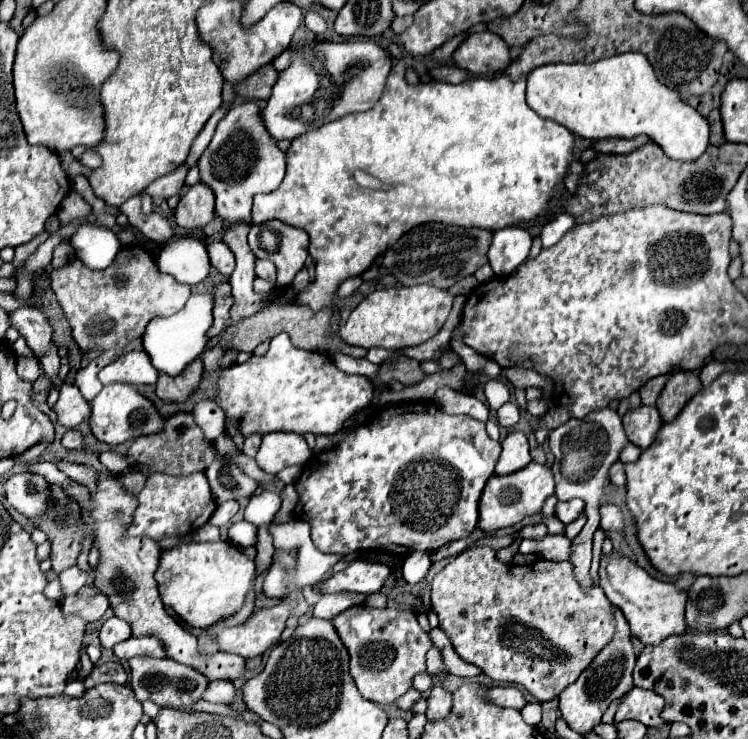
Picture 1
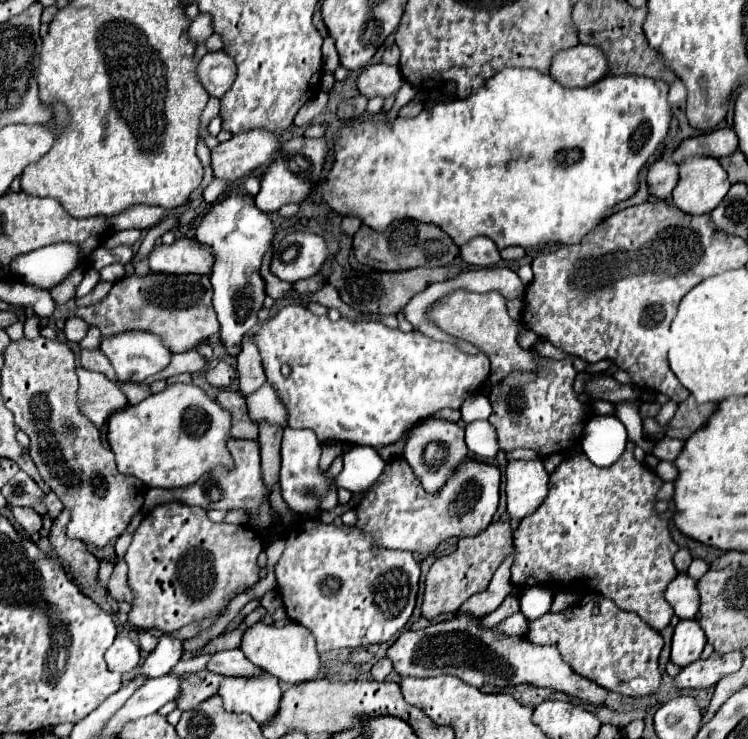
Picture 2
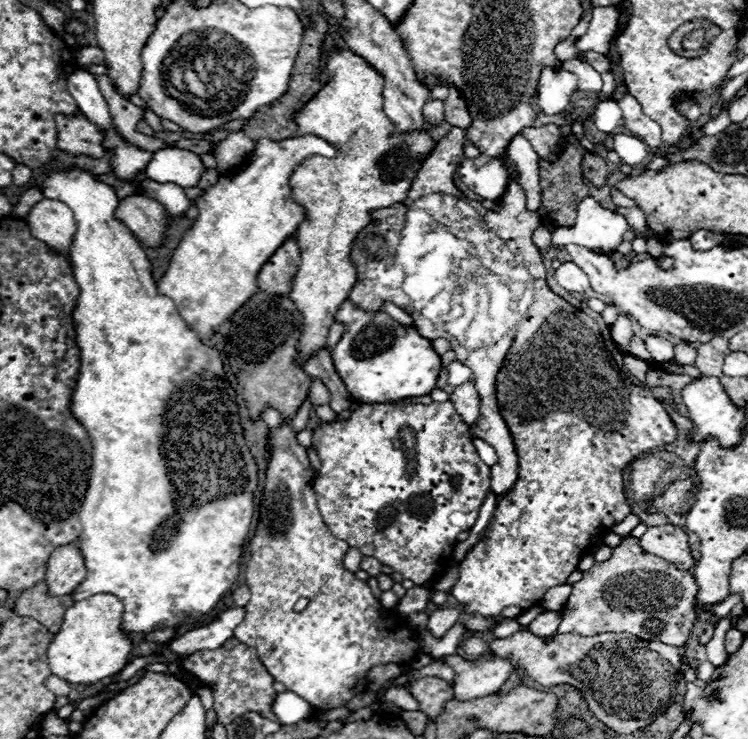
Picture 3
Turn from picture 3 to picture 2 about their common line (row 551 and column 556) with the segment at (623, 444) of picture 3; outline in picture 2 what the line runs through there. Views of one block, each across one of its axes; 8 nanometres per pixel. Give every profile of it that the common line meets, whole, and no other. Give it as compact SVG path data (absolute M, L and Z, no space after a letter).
M632 442L626 444L620 460L608 468L598 468L586 454L564 460L550 476L550 496L542 508L526 516L514 530L518 554L512 564L512 584L520 588L528 582L554 582L560 588L592 588L610 598L620 610L636 612L650 628L662 632L674 616L672 606L664 598L664 590L678 576L672 562L678 546L668 532L668 522L656 510L656 494L660 488L662 480L636 462Z

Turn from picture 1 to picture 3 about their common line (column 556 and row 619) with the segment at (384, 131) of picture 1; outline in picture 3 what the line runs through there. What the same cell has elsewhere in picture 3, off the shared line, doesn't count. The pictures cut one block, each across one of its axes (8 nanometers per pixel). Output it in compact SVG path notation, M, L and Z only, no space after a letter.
M74 166L54 170L42 184L42 194L44 198L60 200L68 204L68 208L74 212L76 220L76 232L72 238L70 246L70 266L72 266L72 276L80 288L78 300L76 300L76 310L72 312L74 318L74 330L76 330L76 344L80 348L80 374L76 388L72 392L70 400L70 410L74 418L88 430L88 436L92 438L92 474L88 480L88 490L84 498L84 506L80 508L80 522L82 522L82 534L78 538L78 546L84 556L86 564L86 578L80 582L80 586L72 592L72 598L86 600L94 594L108 592L120 598L124 604L124 616L122 616L122 628L126 632L152 632L152 630L162 630L162 628L172 628L178 626L184 618L188 616L202 616L210 612L216 602L222 598L226 590L234 584L238 572L240 572L240 558L242 558L242 544L248 536L250 522L252 522L252 494L258 486L258 466L252 454L248 452L244 432L240 426L238 418L238 406L236 406L236 392L230 386L230 382L224 376L222 360L218 356L218 350L208 348L200 342L194 330L188 328L188 324L180 318L178 310L174 308L174 302L166 296L160 296L156 292L156 282L152 278L152 264L138 244L138 240L132 236L132 232L114 220L114 210L118 206L118 196L116 190L110 184L104 184L96 180L96 176L88 170L80 170Z

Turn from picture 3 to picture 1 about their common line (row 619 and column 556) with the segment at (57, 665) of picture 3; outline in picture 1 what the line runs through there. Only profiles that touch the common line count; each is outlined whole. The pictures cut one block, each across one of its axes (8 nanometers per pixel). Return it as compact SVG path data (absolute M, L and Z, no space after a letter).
M638 52L618 54L618 56L604 58L604 60L598 60L598 62L592 62L592 64L546 64L546 66L540 66L540 68L536 68L536 70L532 70L528 74L528 94L526 94L526 98L528 98L528 106L538 116L550 118L550 120L566 126L570 132L574 132L576 136L582 136L582 138L590 138L590 140L600 140L600 138L634 138L636 134L648 134L660 148L664 148L664 152L666 152L666 156L670 156L670 160L696 160L708 148L708 122L706 122L706 118L702 118L692 106L684 104L682 98L678 96L678 92L674 92L674 90L666 88L664 84L660 84L656 74L654 74L654 68L646 60L646 56L638 54Z

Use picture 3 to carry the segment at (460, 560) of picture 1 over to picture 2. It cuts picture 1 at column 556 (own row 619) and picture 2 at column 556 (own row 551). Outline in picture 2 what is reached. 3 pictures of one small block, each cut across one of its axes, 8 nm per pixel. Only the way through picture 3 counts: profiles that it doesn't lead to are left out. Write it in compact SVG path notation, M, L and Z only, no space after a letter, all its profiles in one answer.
M608 598L576 606L570 618L554 612L544 614L542 618L530 622L528 638L534 644L556 644L562 658L574 672L586 676L608 692L648 696L660 686L662 674L658 668L658 656L664 646L662 636L652 632L652 628L640 620L638 614L618 610L618 606Z

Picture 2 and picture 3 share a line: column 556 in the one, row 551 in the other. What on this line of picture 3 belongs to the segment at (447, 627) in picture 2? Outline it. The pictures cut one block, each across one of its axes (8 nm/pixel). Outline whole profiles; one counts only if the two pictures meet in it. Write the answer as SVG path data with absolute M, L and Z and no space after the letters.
M670 524L650 526L646 530L646 534L640 538L640 546L644 550L672 562L680 570L692 570L692 566L696 562L690 554L688 536L680 528L670 526Z

